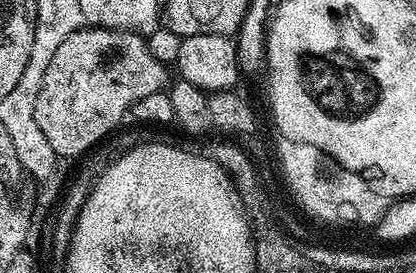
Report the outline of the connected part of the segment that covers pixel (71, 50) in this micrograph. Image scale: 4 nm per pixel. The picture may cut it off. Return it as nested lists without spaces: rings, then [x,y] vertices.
[[[86,27],[68,36],[67,40],[56,48],[56,53],[44,72],[33,112],[36,124],[39,125],[40,132],[47,137],[55,157],[77,159],[97,147],[94,145],[120,125],[122,117],[129,115],[138,101],[167,89],[171,78],[166,70],[169,70],[167,63],[158,60],[149,50],[147,39],[135,31]]]

